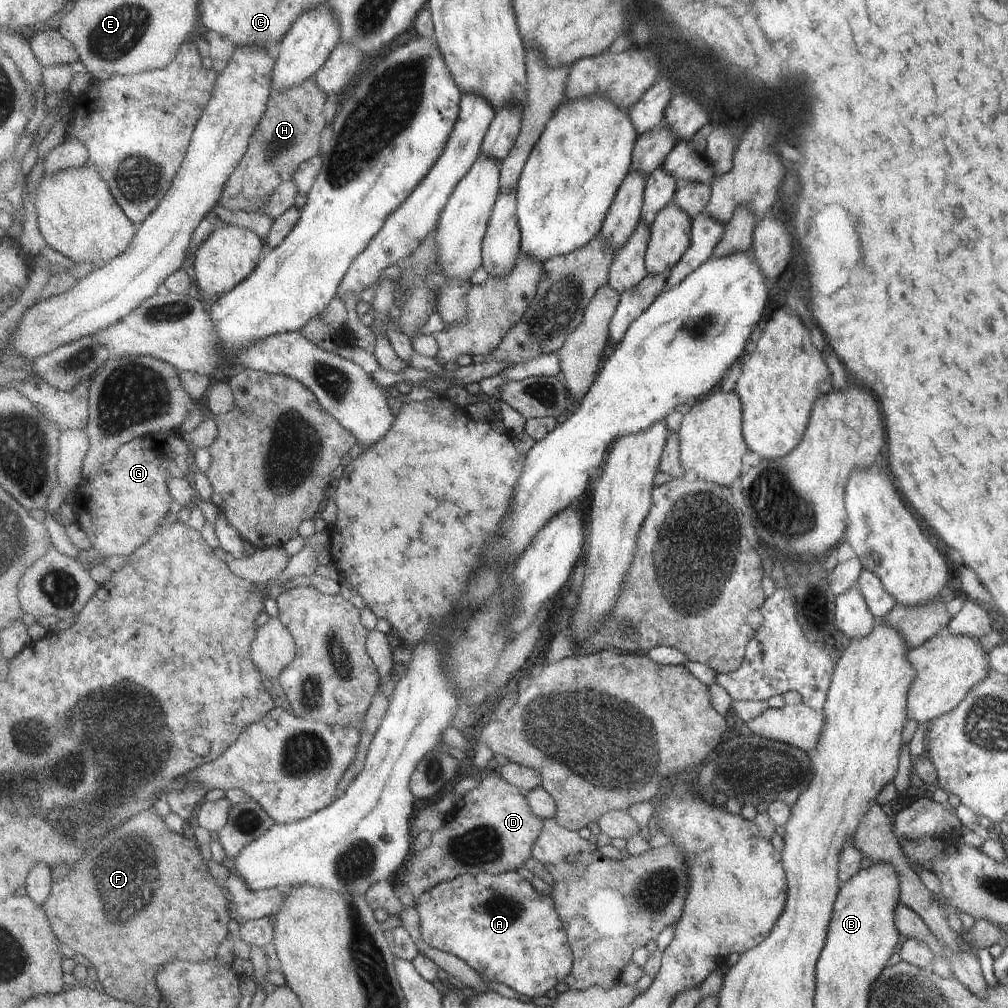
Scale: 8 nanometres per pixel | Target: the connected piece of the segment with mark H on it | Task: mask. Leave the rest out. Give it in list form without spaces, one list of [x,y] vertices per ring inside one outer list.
[[[316,75],[309,78],[301,86],[278,91],[273,89],[270,94],[268,109],[261,119],[260,125],[251,138],[248,153],[245,154],[236,172],[225,185],[224,193],[219,204],[227,210],[244,210],[245,212],[260,212],[268,204],[268,198],[272,197],[276,190],[286,182],[293,181],[296,170],[310,158],[319,155],[321,150],[321,132],[327,126],[327,120],[323,119],[321,112],[327,105],[327,93],[320,89],[316,83]]]

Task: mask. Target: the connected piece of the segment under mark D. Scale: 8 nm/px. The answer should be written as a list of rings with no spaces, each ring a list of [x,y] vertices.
[[[483,772],[476,777],[481,779],[480,783],[455,802],[454,809],[445,816],[444,827],[438,833],[431,834],[429,846],[426,848],[416,846],[407,862],[407,885],[417,900],[438,884],[461,875],[475,876],[481,873],[498,875],[518,871],[529,858],[533,857],[532,850],[544,829],[544,819],[532,811],[524,792],[508,783],[499,773]]]

